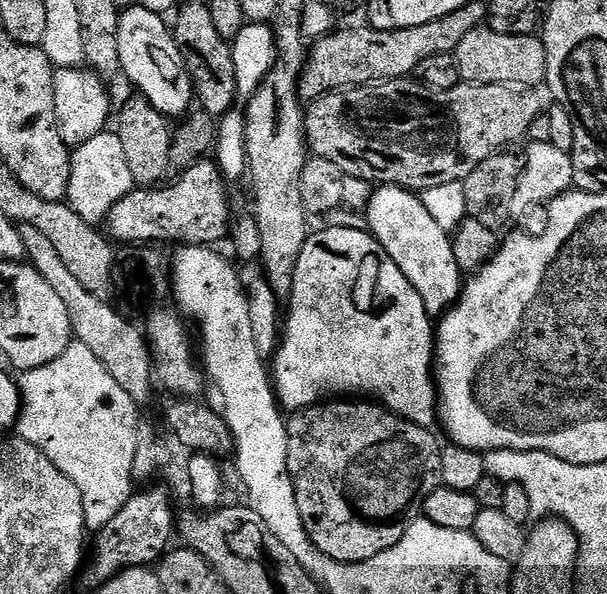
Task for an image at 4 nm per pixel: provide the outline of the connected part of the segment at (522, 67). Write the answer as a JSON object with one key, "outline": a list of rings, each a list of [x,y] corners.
{"outline":[[[484,26],[471,31],[455,47],[453,68],[459,71],[458,79],[464,84],[505,84],[535,90],[546,81],[547,55],[538,35],[497,34],[497,30]]]}

